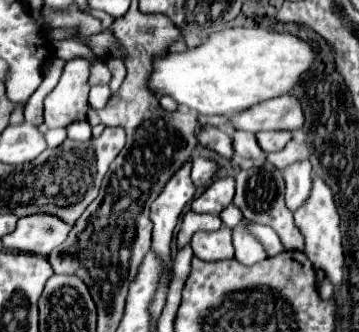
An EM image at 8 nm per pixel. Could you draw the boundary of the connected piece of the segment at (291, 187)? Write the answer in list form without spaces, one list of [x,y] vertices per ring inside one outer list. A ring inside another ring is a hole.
[[[296,161],[290,167],[286,167],[284,181],[286,181],[286,205],[292,211],[296,211],[310,195],[310,189],[312,189],[310,161]]]

